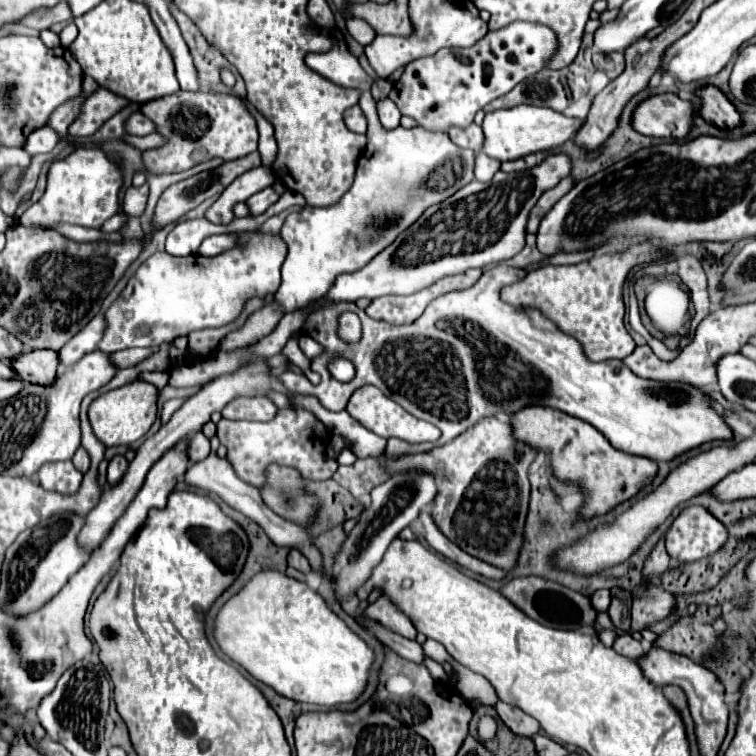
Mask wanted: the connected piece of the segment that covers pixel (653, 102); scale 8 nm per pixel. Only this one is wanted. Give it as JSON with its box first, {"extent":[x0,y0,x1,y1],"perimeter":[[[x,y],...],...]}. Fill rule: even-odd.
{"extent":[632,93,696,139],"perimeter":[[[666,93],[642,101],[634,111],[632,125],[638,133],[648,137],[684,139],[692,131],[694,117],[696,105]]]}

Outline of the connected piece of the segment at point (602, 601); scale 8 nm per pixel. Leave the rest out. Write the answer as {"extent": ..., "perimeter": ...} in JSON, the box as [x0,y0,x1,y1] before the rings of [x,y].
{"extent":[592,589,612,611],"perimeter":[[[600,589],[600,591],[596,591],[594,595],[592,595],[592,605],[594,605],[594,609],[598,609],[598,611],[606,611],[608,607],[610,607],[610,601],[612,601],[612,595],[610,595],[610,591],[608,589]]]}

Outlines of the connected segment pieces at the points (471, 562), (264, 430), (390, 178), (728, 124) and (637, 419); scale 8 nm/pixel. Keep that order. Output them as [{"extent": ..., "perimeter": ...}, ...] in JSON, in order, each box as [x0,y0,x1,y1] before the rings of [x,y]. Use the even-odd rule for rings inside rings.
[{"extent":[420,511,506,579],"perimeter":[[[422,511],[420,513],[420,521],[424,525],[424,539],[428,541],[428,545],[434,547],[438,553],[442,553],[446,559],[450,559],[450,561],[454,561],[454,563],[458,563],[458,565],[462,565],[466,569],[472,569],[474,573],[490,577],[490,579],[502,579],[506,575],[502,569],[464,553],[458,545],[454,545],[448,537],[444,537],[444,533],[440,533],[440,529],[436,527],[436,523],[434,523],[430,513]]]},{"extent":[218,407,338,487],"perimeter":[[[298,407],[292,409],[280,409],[278,415],[268,423],[248,423],[248,421],[218,421],[218,439],[222,445],[226,445],[228,455],[226,459],[232,461],[238,477],[242,477],[246,483],[252,483],[260,487],[264,483],[264,469],[270,463],[288,465],[300,469],[304,473],[304,479],[316,481],[316,479],[330,479],[338,467],[338,463],[328,461],[326,445],[328,445],[328,433],[326,427],[310,413]]]},{"extent":[272,29,474,313],"perimeter":[[[326,29],[324,33],[334,41],[332,51],[309,53],[305,57],[306,65],[336,85],[360,91],[358,105],[368,119],[368,145],[360,157],[352,187],[338,203],[328,207],[306,205],[300,213],[288,215],[280,231],[280,237],[288,245],[288,257],[284,261],[282,285],[272,299],[272,303],[280,305],[284,313],[302,309],[322,297],[340,273],[362,269],[430,205],[442,203],[474,179],[474,153],[470,149],[456,147],[446,133],[430,133],[422,127],[384,129],[370,95],[372,79],[360,67],[358,59],[346,49],[340,33]]]},{"extent":[698,87,742,129],"perimeter":[[[704,87],[698,91],[702,99],[702,107],[698,109],[700,117],[704,117],[706,123],[720,127],[720,129],[736,129],[742,127],[740,113],[734,109],[734,105],[726,99],[726,95],[716,87]]]},{"extent":[284,263,732,461],"perimeter":[[[498,263],[496,267],[484,271],[482,277],[480,277],[472,287],[468,287],[468,289],[464,289],[464,291],[450,291],[450,293],[446,293],[446,295],[434,299],[434,301],[428,305],[428,309],[426,309],[414,323],[410,323],[410,325],[400,325],[400,327],[388,323],[388,321],[378,321],[378,319],[368,317],[362,309],[358,309],[356,303],[342,301],[342,303],[334,303],[334,305],[324,305],[324,307],[320,307],[318,311],[314,311],[312,315],[308,315],[306,325],[304,325],[302,331],[304,331],[306,335],[310,335],[312,339],[316,339],[318,343],[322,343],[326,349],[330,349],[332,357],[346,357],[346,359],[350,359],[350,361],[356,365],[356,377],[354,377],[354,381],[350,381],[350,383],[343,383],[337,381],[332,376],[330,377],[330,372],[326,369],[326,363],[328,363],[328,357],[330,357],[330,355],[328,355],[328,351],[326,351],[324,355],[320,355],[318,359],[312,361],[312,363],[314,363],[312,369],[318,371],[318,374],[321,377],[319,385],[310,385],[310,381],[304,377],[304,387],[292,387],[292,385],[289,385],[292,384],[292,376],[290,376],[284,377],[284,386],[288,391],[292,391],[292,393],[316,395],[319,401],[322,401],[322,405],[324,405],[326,409],[338,412],[346,408],[349,398],[357,388],[362,387],[362,385],[374,385],[374,387],[378,387],[386,397],[390,397],[392,401],[396,401],[398,405],[402,405],[408,413],[412,413],[414,417],[424,419],[424,421],[428,421],[428,423],[434,423],[434,425],[442,431],[442,437],[440,437],[438,441],[434,441],[434,443],[424,443],[424,445],[420,445],[420,447],[414,447],[414,445],[410,445],[410,443],[406,443],[406,441],[400,441],[400,439],[388,439],[388,443],[386,443],[386,457],[388,457],[388,459],[398,459],[398,457],[402,457],[402,455],[416,455],[416,453],[430,451],[432,447],[446,445],[448,441],[452,441],[452,439],[458,437],[460,433],[468,431],[472,425],[476,425],[476,423],[478,423],[480,419],[484,419],[484,417],[492,417],[492,415],[496,415],[496,413],[514,415],[514,413],[518,413],[520,409],[524,409],[524,407],[528,407],[528,405],[552,407],[552,409],[564,411],[564,413],[568,413],[568,415],[574,415],[574,417],[578,417],[578,419],[584,419],[586,423],[594,425],[608,441],[612,441],[614,447],[620,447],[620,451],[626,451],[626,453],[632,453],[632,455],[642,455],[642,457],[648,457],[648,459],[652,459],[652,461],[670,461],[670,459],[674,459],[676,455],[680,455],[680,453],[684,453],[684,451],[688,451],[688,449],[692,449],[692,447],[698,447],[698,445],[702,445],[702,443],[706,443],[706,441],[730,439],[730,437],[732,437],[730,427],[728,427],[728,425],[724,423],[724,419],[708,405],[708,397],[706,397],[706,393],[704,393],[702,389],[696,389],[696,387],[684,385],[684,383],[660,383],[660,381],[650,381],[650,379],[636,377],[636,375],[634,375],[622,361],[618,361],[618,359],[608,359],[608,361],[602,361],[602,363],[588,361],[588,357],[584,355],[584,347],[580,345],[580,341],[576,341],[576,337],[572,337],[572,335],[564,333],[562,329],[558,329],[558,325],[556,325],[554,321],[548,321],[548,317],[544,317],[544,313],[540,313],[540,309],[530,309],[530,315],[528,315],[526,309],[508,305],[508,303],[500,297],[502,287],[512,285],[512,283],[524,279],[524,277],[526,277],[526,271],[524,271],[524,269],[516,269],[516,267],[508,267],[508,265],[504,265],[504,263]],[[342,311],[354,311],[354,313],[360,317],[360,321],[362,321],[362,336],[358,343],[344,343],[344,341],[338,337],[338,317],[340,317]],[[446,329],[458,329],[458,335],[454,335],[454,333],[450,333],[450,331],[446,331]]]}]

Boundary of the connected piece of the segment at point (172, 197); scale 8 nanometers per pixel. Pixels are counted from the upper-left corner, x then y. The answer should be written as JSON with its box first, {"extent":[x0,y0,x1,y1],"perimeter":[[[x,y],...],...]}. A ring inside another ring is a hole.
{"extent":[154,153,260,227],"perimeter":[[[250,153],[250,155],[246,155],[246,157],[240,157],[240,159],[234,159],[234,161],[226,161],[226,163],[222,163],[220,167],[216,167],[216,169],[212,169],[212,171],[198,173],[198,175],[194,175],[194,177],[190,177],[190,179],[184,179],[184,181],[180,181],[180,183],[168,187],[168,189],[162,193],[162,197],[160,197],[158,205],[156,205],[154,223],[156,223],[158,227],[164,227],[164,225],[168,225],[168,223],[172,223],[172,221],[178,221],[178,219],[180,219],[182,215],[186,215],[190,209],[194,209],[196,205],[200,205],[202,201],[206,201],[206,199],[210,199],[210,197],[214,197],[214,195],[220,195],[236,177],[240,177],[242,173],[246,173],[248,169],[254,169],[254,167],[258,167],[258,165],[260,165],[260,155],[258,155],[258,153]]]}

